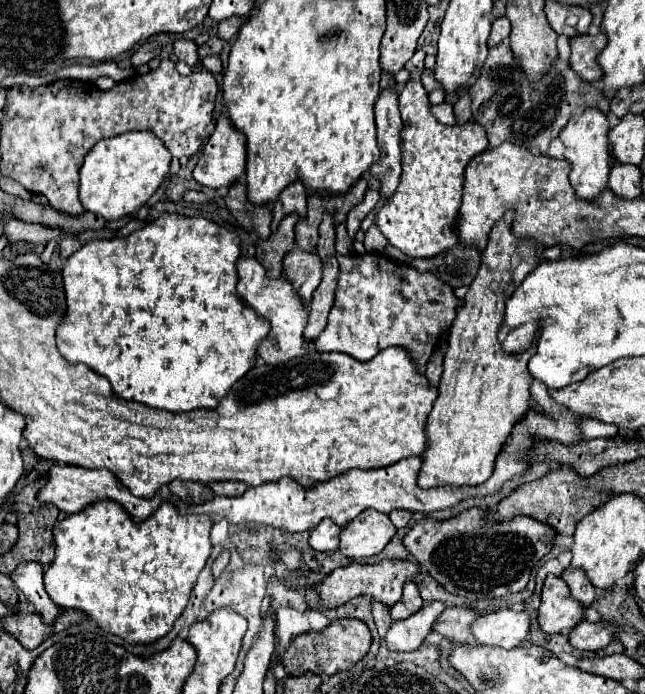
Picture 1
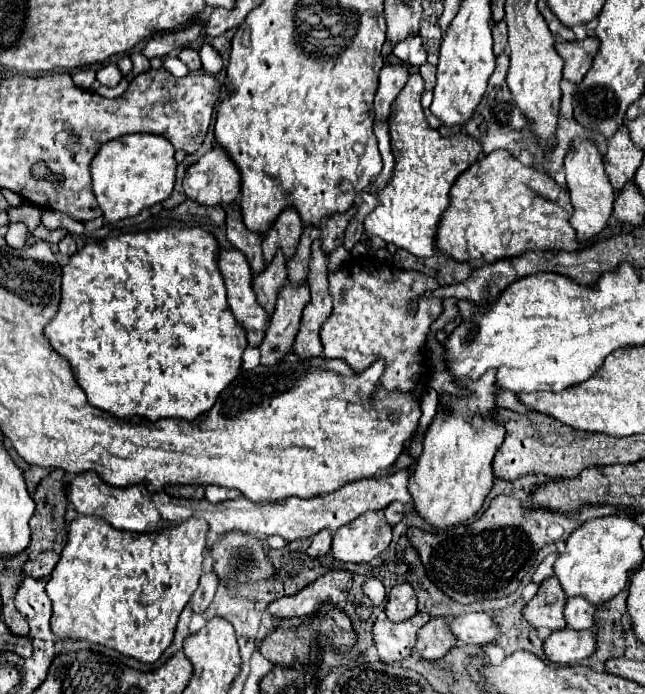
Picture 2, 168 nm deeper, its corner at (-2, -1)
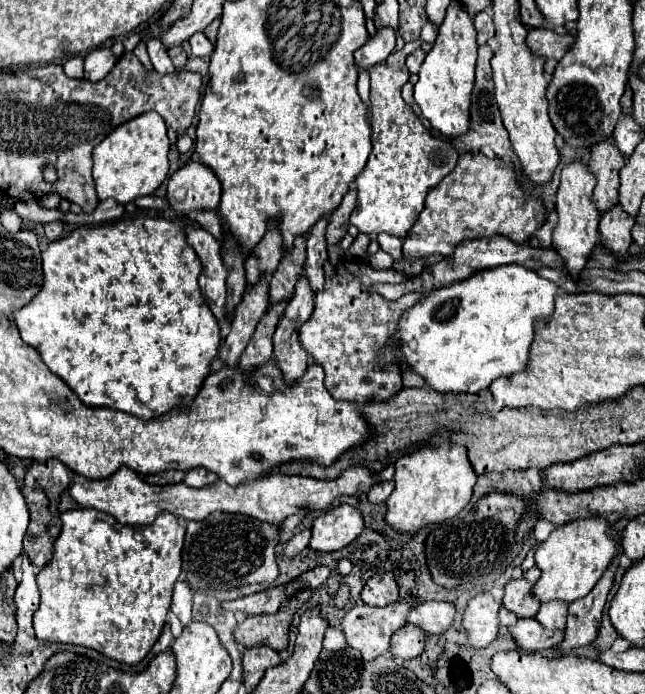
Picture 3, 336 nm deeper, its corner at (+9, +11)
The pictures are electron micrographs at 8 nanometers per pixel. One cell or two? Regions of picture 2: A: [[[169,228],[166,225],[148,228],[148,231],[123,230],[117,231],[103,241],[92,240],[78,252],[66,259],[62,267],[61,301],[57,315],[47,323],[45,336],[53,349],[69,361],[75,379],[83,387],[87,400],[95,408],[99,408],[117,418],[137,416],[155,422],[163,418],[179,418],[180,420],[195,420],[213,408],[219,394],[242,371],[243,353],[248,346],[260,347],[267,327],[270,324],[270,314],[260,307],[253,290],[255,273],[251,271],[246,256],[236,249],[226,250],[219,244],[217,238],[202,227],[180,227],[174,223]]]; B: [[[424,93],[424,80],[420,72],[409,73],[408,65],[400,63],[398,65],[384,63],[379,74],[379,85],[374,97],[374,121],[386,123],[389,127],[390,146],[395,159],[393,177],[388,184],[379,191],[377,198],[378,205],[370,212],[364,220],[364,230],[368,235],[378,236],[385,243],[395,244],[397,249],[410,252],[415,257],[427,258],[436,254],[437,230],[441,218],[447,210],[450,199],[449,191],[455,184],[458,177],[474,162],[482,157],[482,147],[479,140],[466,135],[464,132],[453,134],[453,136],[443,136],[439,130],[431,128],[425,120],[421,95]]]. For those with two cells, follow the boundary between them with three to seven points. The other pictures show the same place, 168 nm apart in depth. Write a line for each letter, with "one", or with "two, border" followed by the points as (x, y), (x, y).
A: two, border (223, 248), (217, 262), (226, 287), (226, 301), (246, 331), (248, 345)
B: two, border (410, 74), (391, 105), (390, 118), (387, 123)

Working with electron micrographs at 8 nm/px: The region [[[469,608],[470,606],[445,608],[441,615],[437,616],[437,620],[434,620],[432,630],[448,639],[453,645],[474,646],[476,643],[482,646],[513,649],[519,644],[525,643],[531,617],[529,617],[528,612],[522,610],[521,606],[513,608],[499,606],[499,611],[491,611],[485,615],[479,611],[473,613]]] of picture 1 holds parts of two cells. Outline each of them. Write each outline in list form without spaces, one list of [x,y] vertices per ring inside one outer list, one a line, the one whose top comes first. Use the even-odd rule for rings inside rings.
[[[452,606],[445,608],[437,620],[433,622],[433,631],[441,634],[452,644],[474,646],[474,638],[470,634],[470,623],[479,616],[479,611],[474,612],[470,606]]]
[[[499,606],[499,611],[479,613],[470,623],[469,631],[476,644],[482,646],[513,649],[525,643],[529,633],[530,615],[521,606],[506,608]]]

